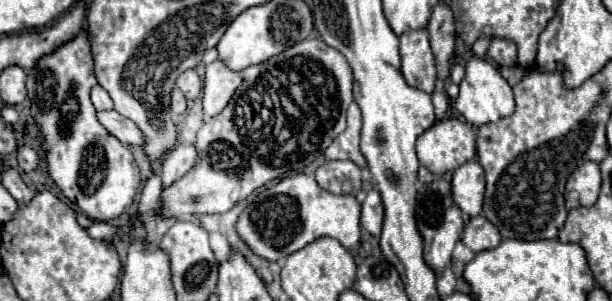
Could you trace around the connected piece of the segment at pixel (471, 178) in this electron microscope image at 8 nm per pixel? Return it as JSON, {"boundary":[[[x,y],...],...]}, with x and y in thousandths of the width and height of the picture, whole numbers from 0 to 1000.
{"boundary":[[[763,535],[740,575],[740,668],[770,721],[786,708],[792,648],[792,561],[783,535]]]}

